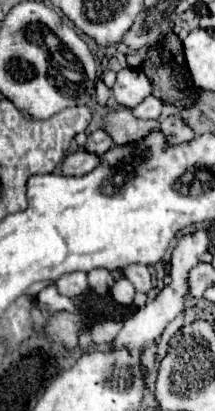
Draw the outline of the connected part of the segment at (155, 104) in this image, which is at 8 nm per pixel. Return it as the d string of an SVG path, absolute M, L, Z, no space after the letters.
M146 96L136 108L132 108L132 114L136 114L136 118L158 118L162 112L164 102L156 96Z

